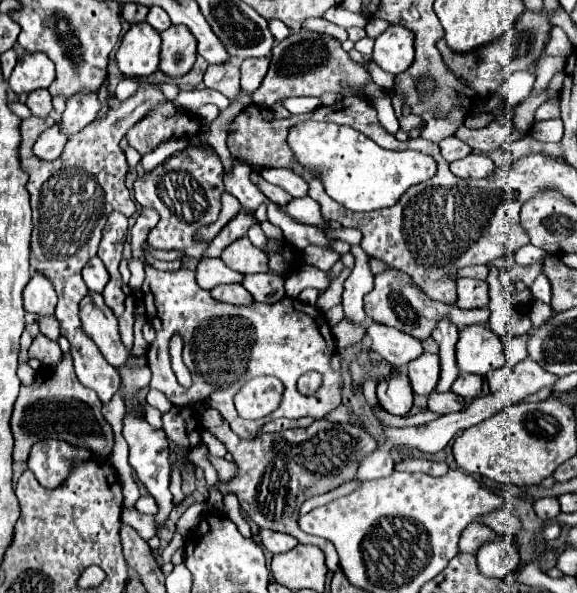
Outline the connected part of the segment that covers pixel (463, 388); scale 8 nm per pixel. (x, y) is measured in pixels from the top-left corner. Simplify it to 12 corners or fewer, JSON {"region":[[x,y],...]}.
{"region":[[461,373],[451,391],[477,397],[483,377]]}

